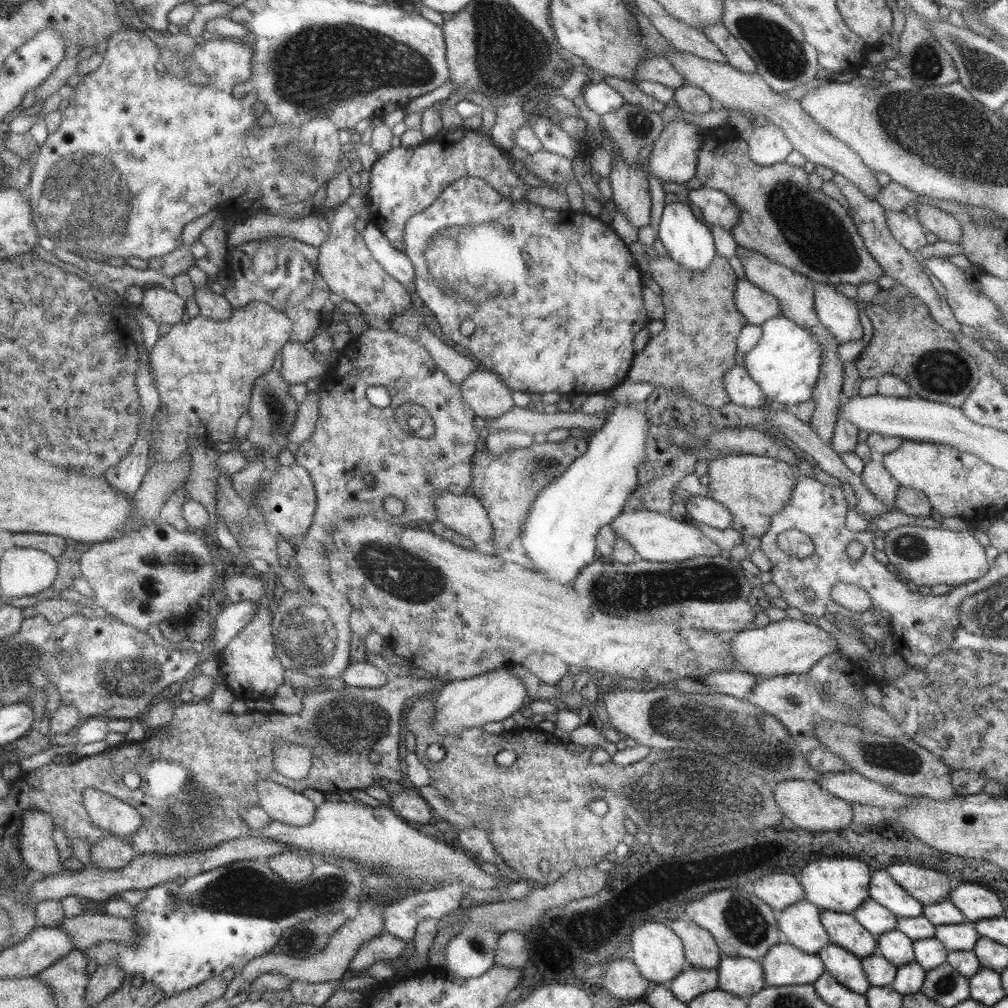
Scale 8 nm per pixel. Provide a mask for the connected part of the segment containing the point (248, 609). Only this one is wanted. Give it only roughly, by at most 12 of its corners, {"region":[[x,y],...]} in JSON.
{"region":[[257,602],[231,603],[213,615],[213,652],[253,618]]}

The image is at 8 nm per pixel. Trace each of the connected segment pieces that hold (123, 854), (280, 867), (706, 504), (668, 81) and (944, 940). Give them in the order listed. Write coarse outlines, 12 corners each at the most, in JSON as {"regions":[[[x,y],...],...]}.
{"regions":[[[115,835],[90,847],[96,867],[116,869],[135,856]],[[305,851],[281,852],[266,866],[289,882],[315,867]],[[703,495],[683,499],[688,519],[723,530],[731,515]],[[651,56],[636,69],[636,82],[677,89],[685,84],[672,62]],[[974,922],[940,924],[934,937],[949,951],[971,951]]]}

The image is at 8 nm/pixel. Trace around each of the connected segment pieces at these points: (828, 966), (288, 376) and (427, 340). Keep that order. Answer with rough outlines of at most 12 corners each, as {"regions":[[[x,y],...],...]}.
{"regions":[[[831,942],[816,955],[823,970],[857,994],[870,982],[859,957]],[[303,343],[281,347],[281,378],[289,385],[323,377],[328,364]],[[425,326],[416,342],[459,387],[479,363]]]}

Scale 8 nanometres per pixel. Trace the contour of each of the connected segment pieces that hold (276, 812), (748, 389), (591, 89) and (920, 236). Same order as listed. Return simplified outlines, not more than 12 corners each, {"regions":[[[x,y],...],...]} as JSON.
{"regions":[[[265,779],[258,805],[291,826],[312,821],[316,807],[302,793]],[[743,366],[722,376],[732,403],[759,408],[767,401]],[[596,78],[584,85],[583,102],[598,116],[625,104],[619,93]],[[886,212],[891,236],[911,253],[925,246],[914,216]]]}

